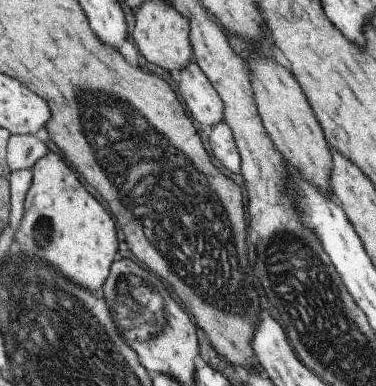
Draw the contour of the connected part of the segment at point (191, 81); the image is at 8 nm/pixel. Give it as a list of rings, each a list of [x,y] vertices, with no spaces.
[[[195,61],[175,74],[175,78],[190,117],[201,125],[215,126],[223,122],[222,100]]]

